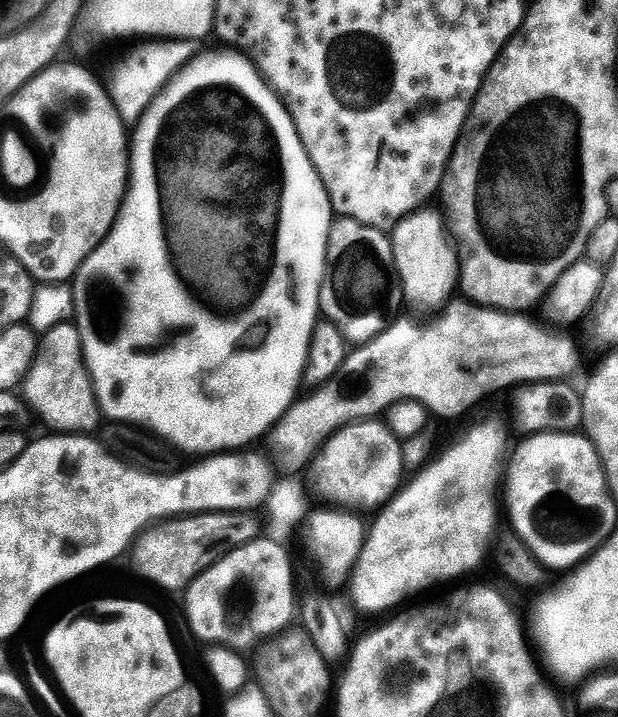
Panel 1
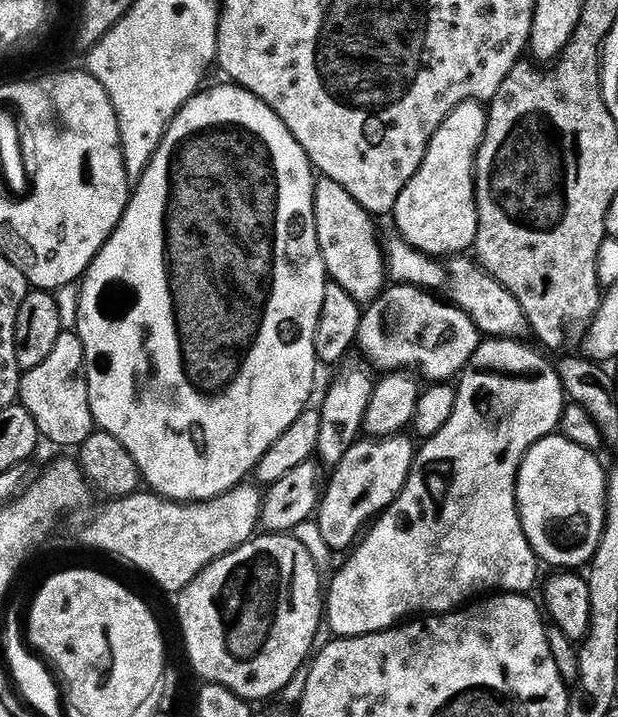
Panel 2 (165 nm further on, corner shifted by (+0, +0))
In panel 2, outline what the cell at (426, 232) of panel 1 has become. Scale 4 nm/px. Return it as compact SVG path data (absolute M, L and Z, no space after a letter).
M467 100L464 104L459 104L453 112L440 123L439 130L432 136L432 141L428 143L428 148L424 152L424 160L420 164L420 168L414 174L414 178L410 178L410 182L404 185L402 194L398 194L398 202L396 203L396 211L394 219L396 219L395 230L398 236L408 243L412 248L424 252L431 257L454 257L467 253L469 249L475 245L476 235L478 234L478 206L476 205L476 155L482 146L482 138L486 134L486 126L488 125L488 113L483 103L475 100Z

